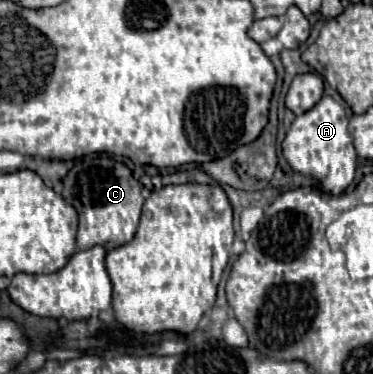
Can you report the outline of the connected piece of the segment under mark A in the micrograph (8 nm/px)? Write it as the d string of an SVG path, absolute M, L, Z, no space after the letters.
M324 95L310 111L298 115L286 131L282 141L282 155L294 171L320 181L324 191L332 195L344 193L356 171L356 151L348 133L348 117L344 107L330 95Z

